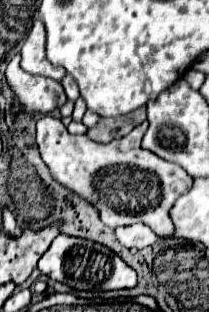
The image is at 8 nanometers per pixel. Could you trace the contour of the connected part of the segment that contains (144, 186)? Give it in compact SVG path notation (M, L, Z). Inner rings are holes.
M44 115L36 122L36 145L52 177L90 201L100 211L104 225L116 229L144 223L158 235L170 235L174 229L168 215L170 205L190 189L192 177L182 167L142 151L140 141L144 131L146 121L126 137L102 145L86 135L70 135L60 119Z

